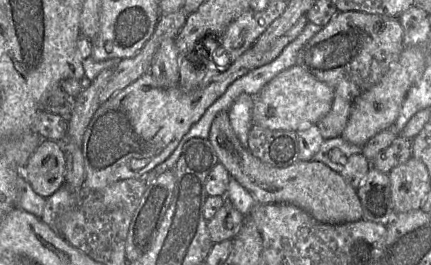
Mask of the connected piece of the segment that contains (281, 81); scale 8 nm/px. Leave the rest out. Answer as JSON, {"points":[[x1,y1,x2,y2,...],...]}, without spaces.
{"points":[[298,64,278,74,253,99,252,125,271,130,298,131,314,125,328,114,334,91]]}

